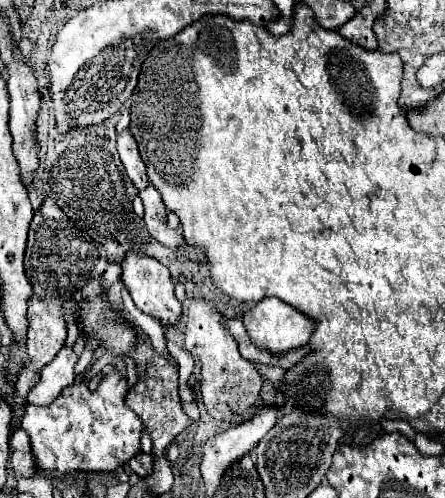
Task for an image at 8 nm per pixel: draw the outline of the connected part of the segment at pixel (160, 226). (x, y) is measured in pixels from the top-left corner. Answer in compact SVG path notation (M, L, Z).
M147 185L145 189L139 191L139 197L143 199L145 205L145 225L151 237L155 237L159 243L167 245L167 247L185 247L195 259L203 261L203 253L197 247L189 247L185 243L185 239L181 237L181 233L169 229L167 225L167 207L161 201L159 191L153 189L153 185Z

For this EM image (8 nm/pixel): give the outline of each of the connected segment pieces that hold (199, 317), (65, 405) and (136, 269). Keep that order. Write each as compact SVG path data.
M189 301L187 307L187 331L185 331L185 349L201 363L199 395L207 413L227 427L241 425L259 413L259 391L263 377L257 373L249 361L245 361L237 349L237 343L223 327L223 315L209 301Z
M113 371L103 375L99 387L89 391L83 381L65 387L47 407L27 405L21 429L31 439L33 463L39 477L61 479L75 471L111 473L141 451L143 421L123 403L127 379Z
M127 253L125 261L123 261L123 273L121 273L121 281L123 285L129 289L135 305L151 315L153 319L157 319L161 325L165 327L175 327L181 321L183 315L183 307L175 297L173 291L173 283L171 283L171 275L169 271L153 257L147 257L143 253Z

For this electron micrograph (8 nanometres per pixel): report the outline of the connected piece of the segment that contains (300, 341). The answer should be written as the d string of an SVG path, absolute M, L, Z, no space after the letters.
M265 297L257 301L251 309L243 313L243 323L251 341L255 341L259 349L271 349L271 353L289 353L291 349L307 345L315 327L303 313L299 313L297 309L293 309L291 305L283 303L277 297Z

